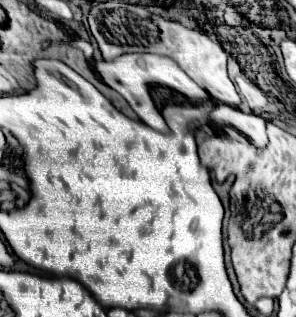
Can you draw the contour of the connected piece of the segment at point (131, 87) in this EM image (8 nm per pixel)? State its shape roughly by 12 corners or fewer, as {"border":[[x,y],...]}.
{"border":[[124,54],[96,62],[102,80],[146,126],[148,84],[184,94],[192,102],[210,100],[174,60],[158,54]]}

